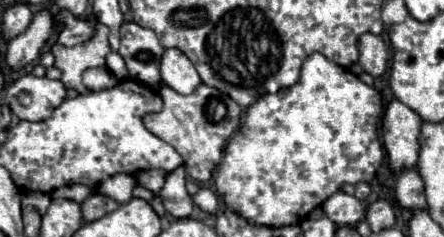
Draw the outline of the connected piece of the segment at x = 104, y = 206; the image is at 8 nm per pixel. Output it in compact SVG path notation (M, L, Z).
M93 193L89 195L83 203L81 203L81 213L83 213L83 219L85 221L95 221L95 219L101 219L103 215L115 211L119 207L117 201L109 199L107 195L101 195L101 193Z

